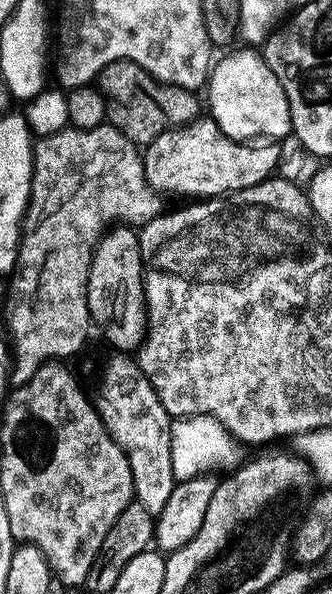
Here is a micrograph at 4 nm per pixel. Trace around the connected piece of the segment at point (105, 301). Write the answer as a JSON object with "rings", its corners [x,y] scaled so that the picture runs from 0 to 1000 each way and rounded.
{"rings":[[[340,379],[295,402],[262,473],[268,534],[304,549],[328,577],[364,594],[401,594],[425,581],[443,549],[437,478],[425,439],[425,404],[389,379]]]}

